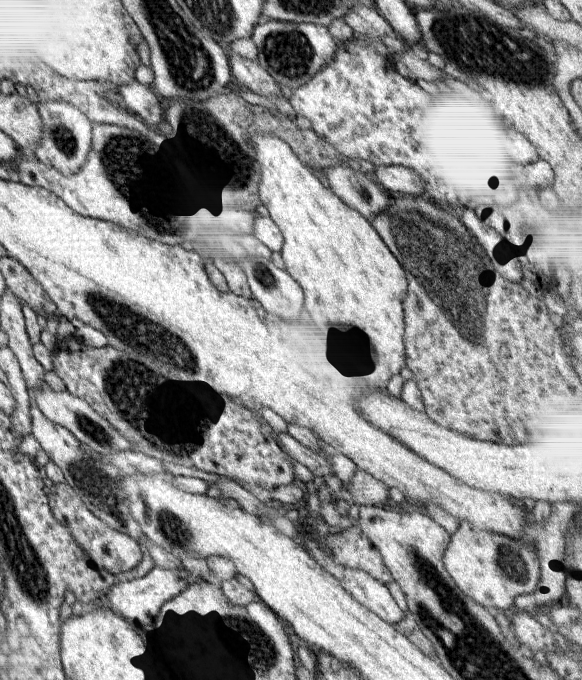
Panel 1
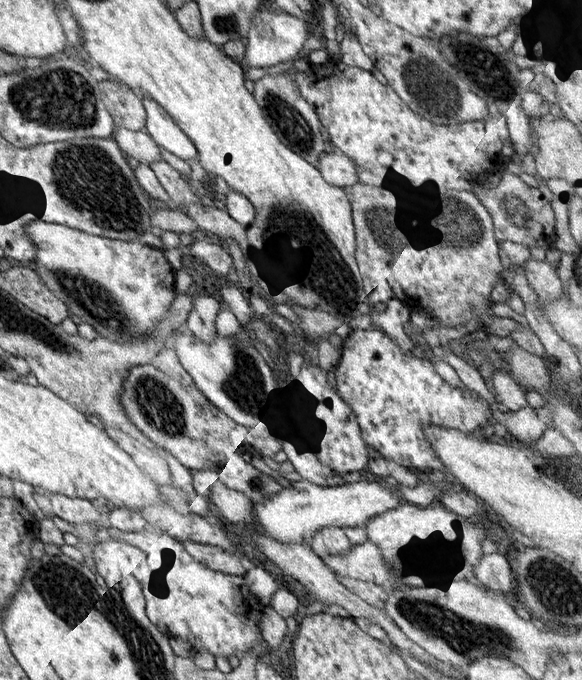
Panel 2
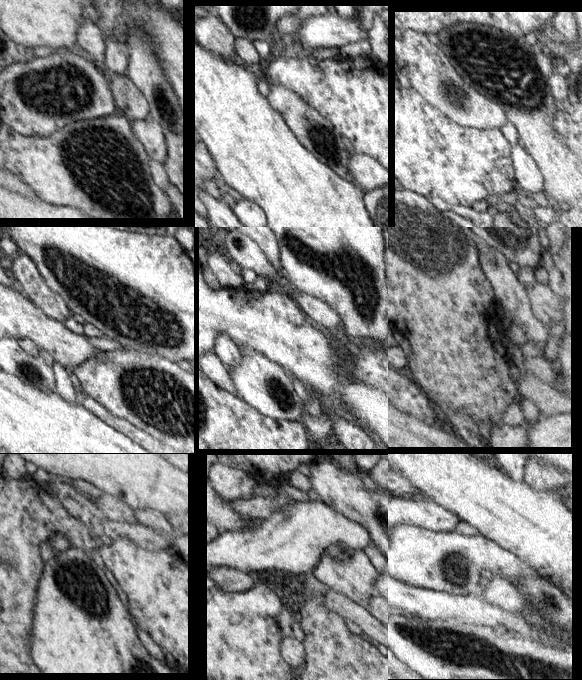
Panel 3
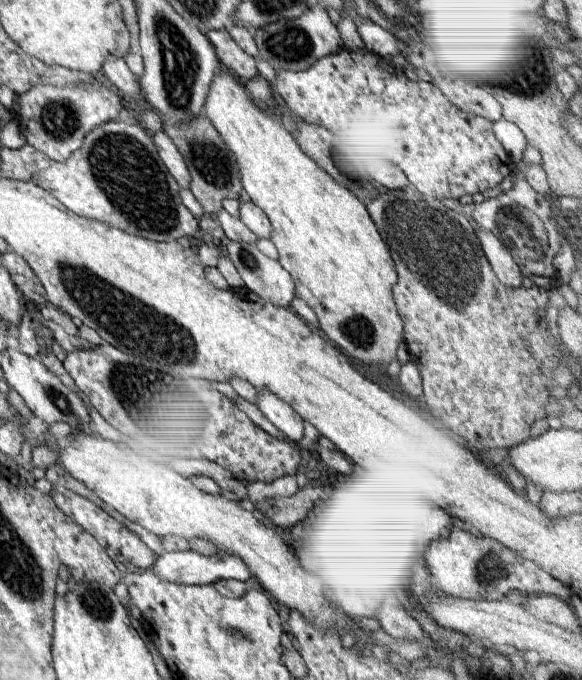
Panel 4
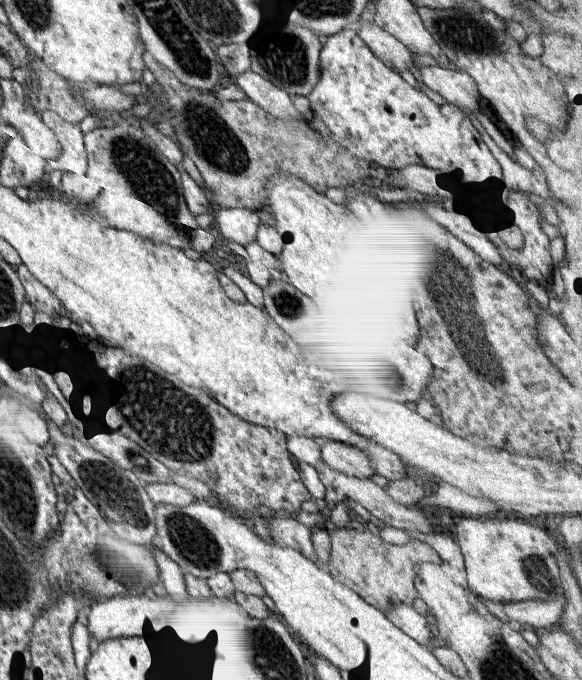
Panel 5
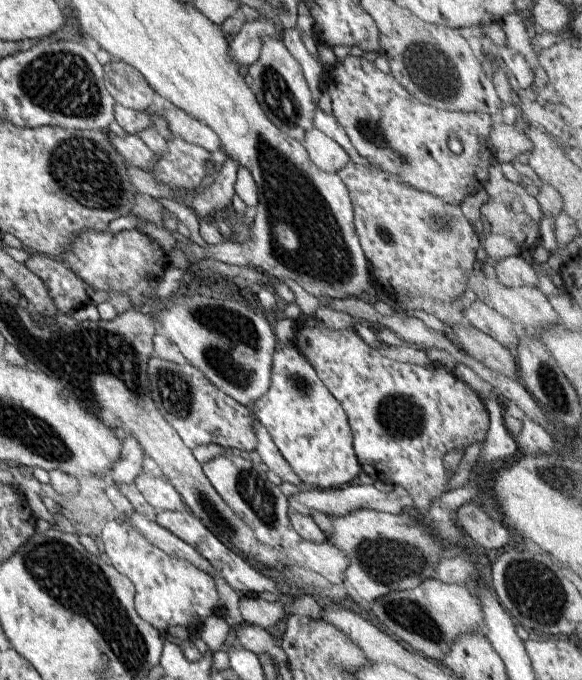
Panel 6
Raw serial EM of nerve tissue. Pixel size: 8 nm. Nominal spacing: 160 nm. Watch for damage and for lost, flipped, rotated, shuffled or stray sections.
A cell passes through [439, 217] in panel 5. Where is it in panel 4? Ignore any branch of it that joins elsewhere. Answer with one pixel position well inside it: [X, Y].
[507, 269]

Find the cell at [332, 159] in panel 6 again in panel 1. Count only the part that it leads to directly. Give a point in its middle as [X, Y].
[398, 181]

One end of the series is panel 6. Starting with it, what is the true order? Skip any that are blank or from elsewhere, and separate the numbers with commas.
6, 2, 3, 4, 1, 5

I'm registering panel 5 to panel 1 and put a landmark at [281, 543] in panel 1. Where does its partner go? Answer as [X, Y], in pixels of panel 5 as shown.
[290, 549]

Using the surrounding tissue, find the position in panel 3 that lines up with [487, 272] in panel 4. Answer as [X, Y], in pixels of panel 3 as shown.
[475, 265]

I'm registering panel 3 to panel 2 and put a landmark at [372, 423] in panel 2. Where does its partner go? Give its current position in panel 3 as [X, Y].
[368, 429]

